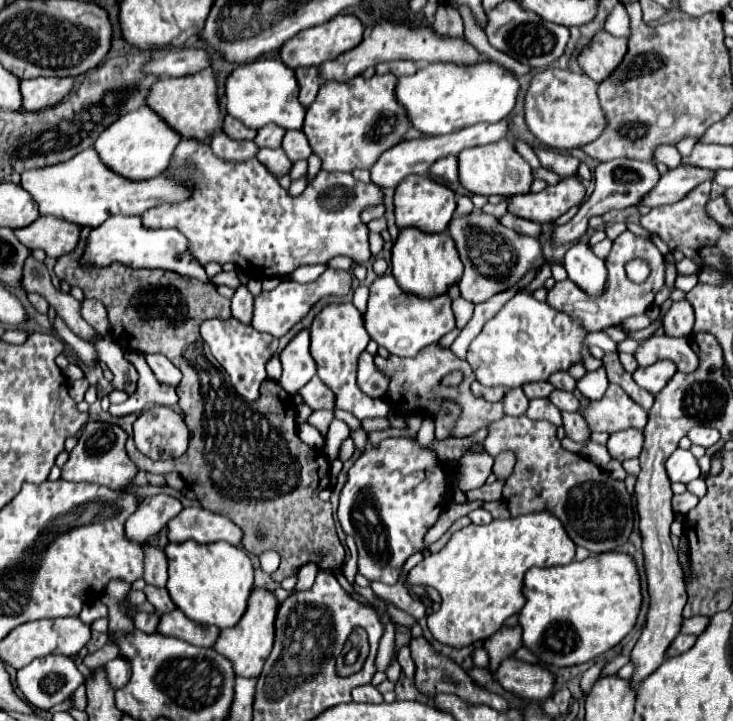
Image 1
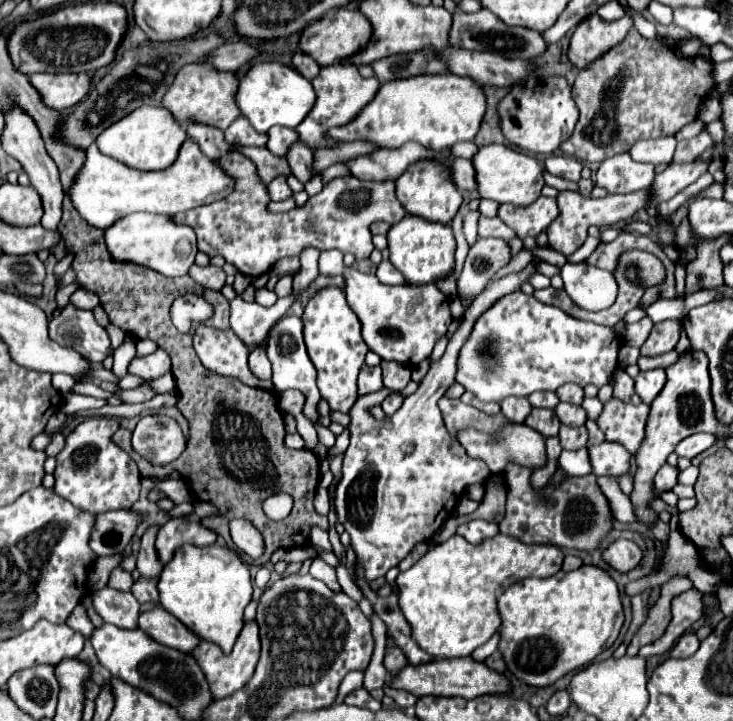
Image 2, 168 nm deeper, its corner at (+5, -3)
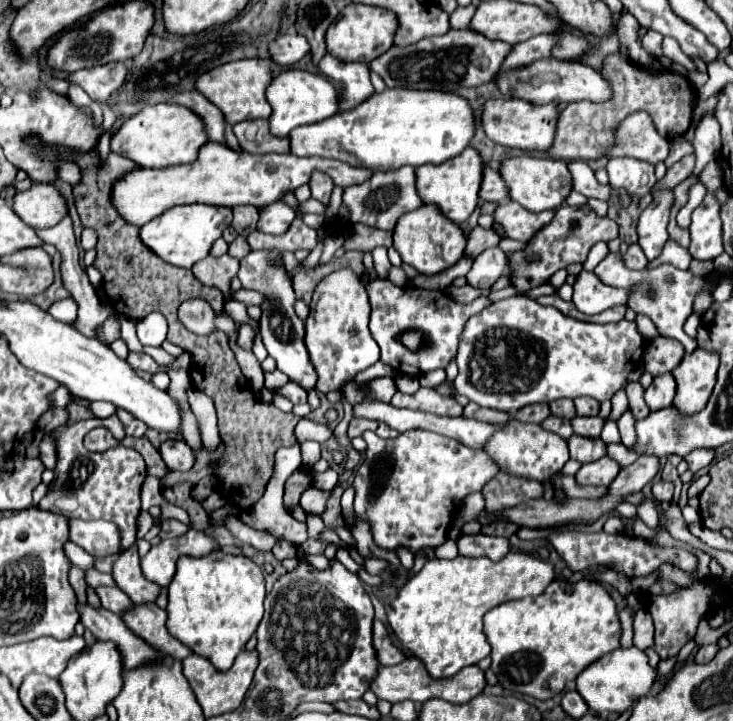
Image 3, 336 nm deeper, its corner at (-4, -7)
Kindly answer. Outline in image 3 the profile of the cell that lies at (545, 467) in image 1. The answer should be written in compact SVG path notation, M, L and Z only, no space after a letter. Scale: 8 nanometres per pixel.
M419 388L411 396L397 392L393 396L393 406L431 412L437 416L463 416L463 406L455 398L443 398L433 388Z

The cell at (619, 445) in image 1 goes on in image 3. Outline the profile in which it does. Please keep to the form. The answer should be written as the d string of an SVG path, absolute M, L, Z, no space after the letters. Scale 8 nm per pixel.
M603 456L597 462L583 464L581 470L575 474L579 484L593 484L593 486L609 486L615 478L617 472L621 472L621 466L617 460Z

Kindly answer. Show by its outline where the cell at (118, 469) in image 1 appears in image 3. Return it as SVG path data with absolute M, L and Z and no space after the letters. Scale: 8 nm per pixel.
M109 416L105 420L89 418L53 430L53 434L57 436L55 480L49 484L49 492L39 502L39 506L79 520L111 520L121 530L121 548L127 550L135 542L137 516L141 512L141 484L147 476L147 468L141 454L133 448L117 446L99 454L89 452L83 446L83 436L97 426L105 426L117 440L125 436L123 424L117 416Z

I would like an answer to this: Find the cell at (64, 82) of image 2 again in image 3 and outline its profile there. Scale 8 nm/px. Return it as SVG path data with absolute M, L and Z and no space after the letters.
M123 62L85 68L73 74L67 74L65 80L69 80L69 86L83 88L91 100L105 102L117 88L121 88L127 74L127 66Z

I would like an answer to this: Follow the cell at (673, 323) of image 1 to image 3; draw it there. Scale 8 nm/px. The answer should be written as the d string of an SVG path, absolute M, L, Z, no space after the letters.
M659 336L647 344L643 356L643 368L653 376L671 372L683 360L683 354L685 350L681 344L677 344L677 340Z

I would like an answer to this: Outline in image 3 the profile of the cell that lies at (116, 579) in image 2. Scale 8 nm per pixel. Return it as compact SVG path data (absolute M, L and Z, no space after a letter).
M87 570L85 576L87 576L87 584L89 584L89 588L97 588L97 584L117 586L111 574L103 574L103 572L99 572L99 570Z

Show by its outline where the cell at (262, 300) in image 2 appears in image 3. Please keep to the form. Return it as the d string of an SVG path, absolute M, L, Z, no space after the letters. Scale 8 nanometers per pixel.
M241 288L239 292L233 292L233 300L239 300L243 304L261 304L261 300L265 300L265 296L261 296L261 292L253 292L253 290L245 290Z

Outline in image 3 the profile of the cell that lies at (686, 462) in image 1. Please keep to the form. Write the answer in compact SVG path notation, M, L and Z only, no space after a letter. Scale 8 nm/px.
M657 482L653 486L653 496L659 500L659 502L669 502L673 498L673 482Z

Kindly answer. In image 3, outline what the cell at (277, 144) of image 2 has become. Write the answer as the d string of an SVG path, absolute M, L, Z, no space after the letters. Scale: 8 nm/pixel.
M385 88L379 94L373 94L357 108L331 116L321 124L295 128L291 138L291 152L295 156L321 156L321 158L337 158L341 162L349 162L351 166L379 170L397 170L405 164L421 166L421 164L441 164L471 144L475 136L475 114L471 110L469 100L443 90L409 90L409 88Z

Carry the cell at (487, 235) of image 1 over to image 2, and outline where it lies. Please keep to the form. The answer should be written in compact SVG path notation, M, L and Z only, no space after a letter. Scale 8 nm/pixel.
M478 238L464 262L462 278L458 278L458 292L462 296L478 296L488 280L510 262L510 248L500 238Z

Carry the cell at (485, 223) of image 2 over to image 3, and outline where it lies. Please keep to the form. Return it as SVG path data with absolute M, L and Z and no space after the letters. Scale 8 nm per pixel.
M473 228L467 240L467 252L475 258L479 252L483 252L485 248L497 246L497 232L493 228Z

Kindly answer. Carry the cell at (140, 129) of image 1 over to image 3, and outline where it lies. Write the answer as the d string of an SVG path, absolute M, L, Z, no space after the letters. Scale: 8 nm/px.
M157 104L129 118L111 138L111 152L127 156L143 168L165 168L189 164L197 158L197 150L207 142L205 124L191 110L177 104Z

